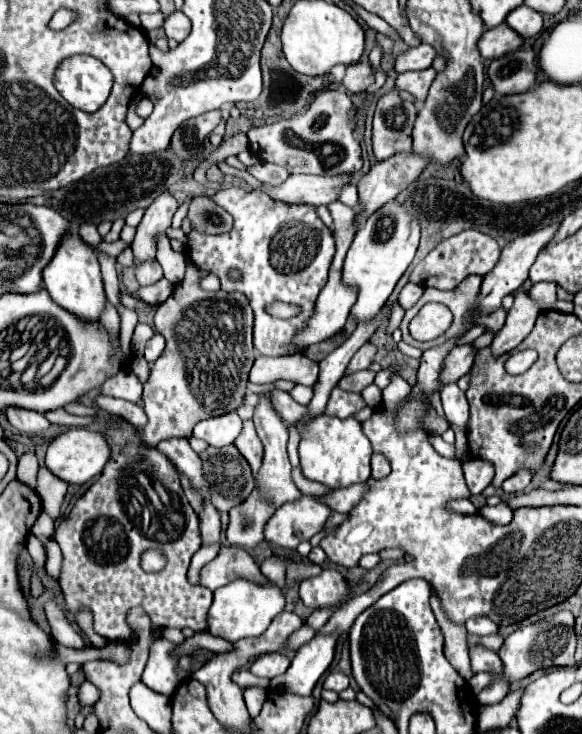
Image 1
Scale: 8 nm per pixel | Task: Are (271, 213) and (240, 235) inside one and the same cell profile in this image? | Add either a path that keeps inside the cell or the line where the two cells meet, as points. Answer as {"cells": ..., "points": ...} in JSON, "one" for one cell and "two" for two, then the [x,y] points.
{"cells":"one","points":[[259,230]]}

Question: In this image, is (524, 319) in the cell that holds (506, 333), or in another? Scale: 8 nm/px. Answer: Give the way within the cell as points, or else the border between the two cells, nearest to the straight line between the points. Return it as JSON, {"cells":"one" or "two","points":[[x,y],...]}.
{"cells":"one","points":[[513,322]]}

